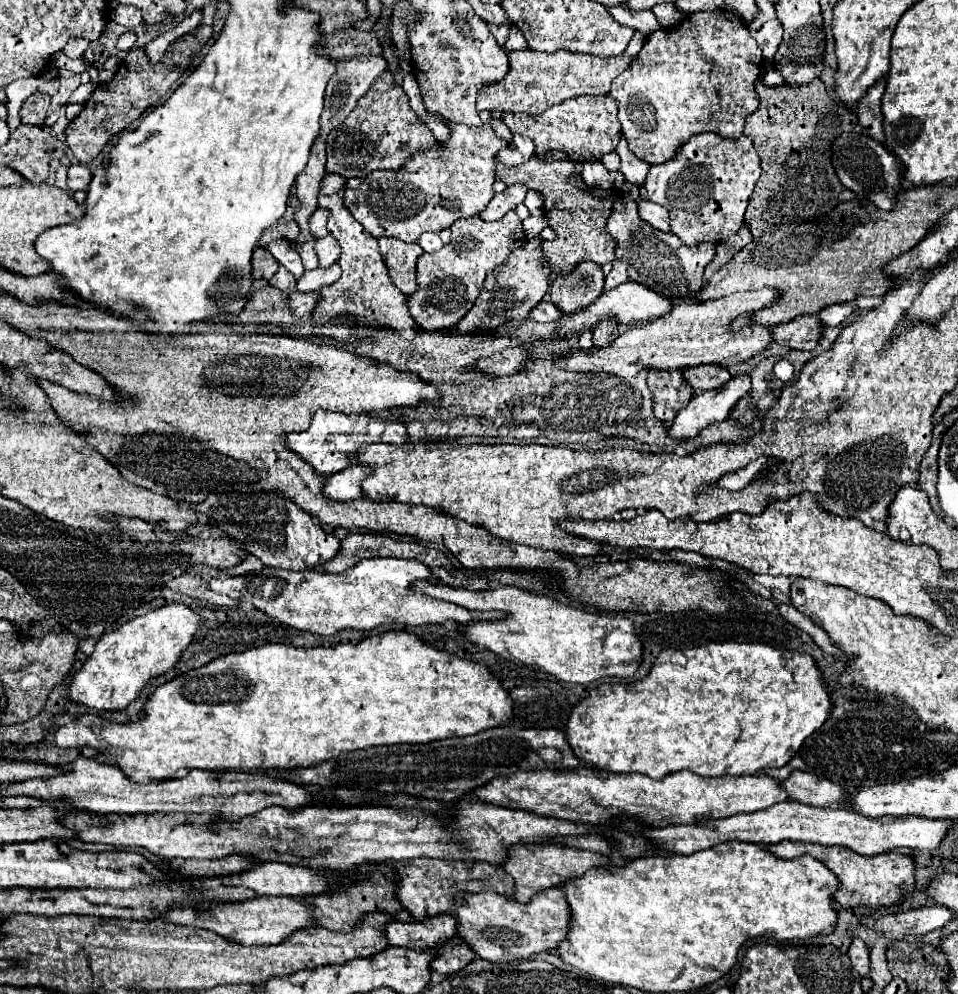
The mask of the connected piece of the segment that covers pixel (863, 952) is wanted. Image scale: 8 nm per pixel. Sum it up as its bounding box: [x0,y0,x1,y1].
[848,938,870,976]

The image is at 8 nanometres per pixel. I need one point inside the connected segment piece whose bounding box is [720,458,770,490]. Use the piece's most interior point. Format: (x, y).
(739, 479)

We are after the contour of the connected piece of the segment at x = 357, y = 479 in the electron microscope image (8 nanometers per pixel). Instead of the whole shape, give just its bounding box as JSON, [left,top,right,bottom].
[324,462,372,502]

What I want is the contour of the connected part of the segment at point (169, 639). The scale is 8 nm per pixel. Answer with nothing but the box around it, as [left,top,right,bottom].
[70,604,202,710]

